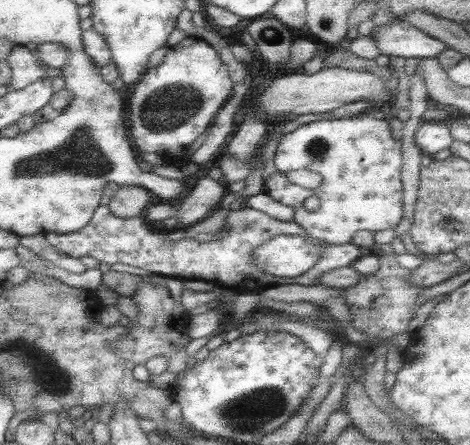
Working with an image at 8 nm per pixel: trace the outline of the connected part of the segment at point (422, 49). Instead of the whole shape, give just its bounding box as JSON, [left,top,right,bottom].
[371,20,447,58]

